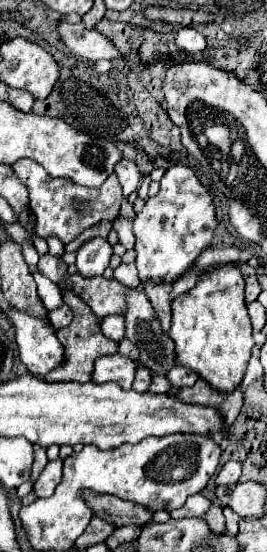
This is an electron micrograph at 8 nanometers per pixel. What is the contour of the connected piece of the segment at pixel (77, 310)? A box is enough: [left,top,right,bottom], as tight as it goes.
[43,291,117,383]

